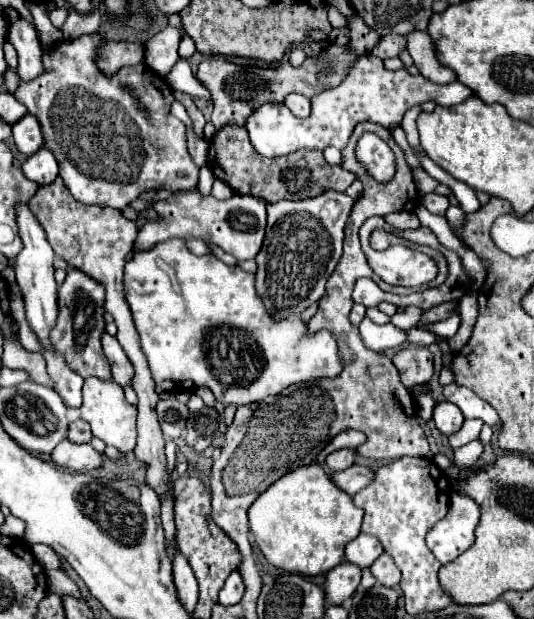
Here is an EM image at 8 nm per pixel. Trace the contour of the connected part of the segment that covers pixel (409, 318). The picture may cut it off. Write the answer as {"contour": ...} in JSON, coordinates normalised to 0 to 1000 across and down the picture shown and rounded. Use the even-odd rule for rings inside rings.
{"contour":[[[764,493],[764,496],[757,499],[757,506],[753,506],[753,509],[734,509],[734,515],[730,515],[730,519],[734,519],[742,528],[772,532],[772,528],[779,528],[779,525],[787,522],[790,509],[794,509],[794,499],[775,496],[775,493]]]}

